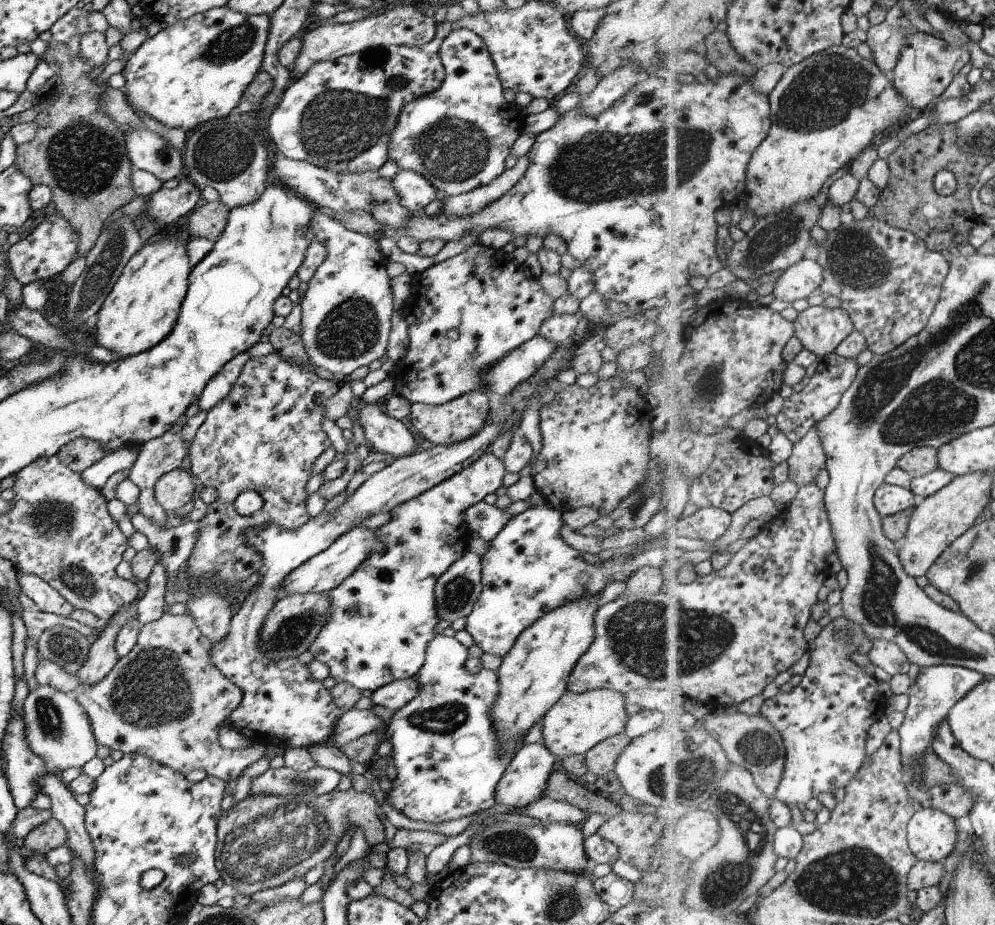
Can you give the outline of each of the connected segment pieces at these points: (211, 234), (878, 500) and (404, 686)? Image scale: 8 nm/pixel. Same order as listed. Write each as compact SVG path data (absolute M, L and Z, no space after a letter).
M219 200L198 205L189 216L188 234L190 237L215 240L225 228L228 211Z
M884 482L875 493L874 503L885 518L913 507L915 493L910 488Z
M415 677L397 679L383 685L371 693L373 705L378 704L389 710L397 710L407 704L418 691L418 682Z

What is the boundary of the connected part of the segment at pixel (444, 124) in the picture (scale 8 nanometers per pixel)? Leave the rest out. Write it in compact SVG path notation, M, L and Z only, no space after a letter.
M469 27L451 31L441 42L438 55L444 68L440 87L429 94L418 96L407 102L399 111L394 129L390 130L387 151L388 160L393 160L398 170L409 170L427 179L435 191L441 190L448 197L460 195L486 185L503 171L503 162L509 156L509 149L521 134L526 114L514 102L507 102L503 96L502 83L479 35Z

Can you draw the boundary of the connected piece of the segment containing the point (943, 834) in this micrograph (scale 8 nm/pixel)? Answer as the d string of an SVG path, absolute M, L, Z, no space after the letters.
M922 807L914 814L908 824L908 838L919 861L945 861L953 854L960 838L955 819L933 807Z

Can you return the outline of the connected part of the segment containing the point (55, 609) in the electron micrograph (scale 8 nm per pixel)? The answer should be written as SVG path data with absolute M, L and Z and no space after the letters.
M17 571L17 582L20 592L33 601L36 610L52 612L55 616L63 618L69 617L72 613L73 606L41 577Z

